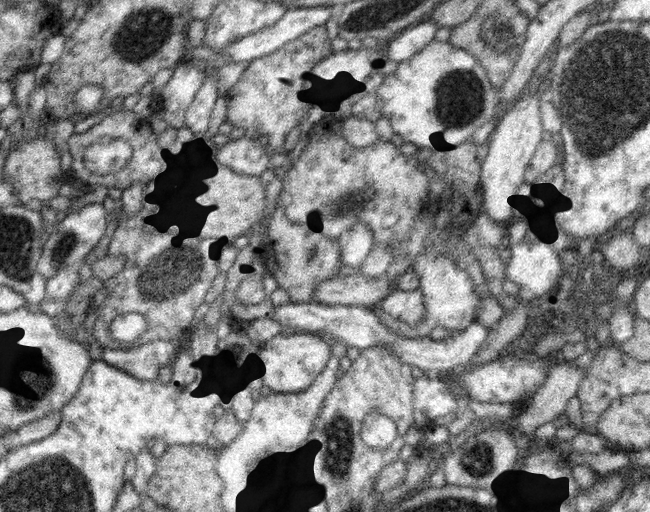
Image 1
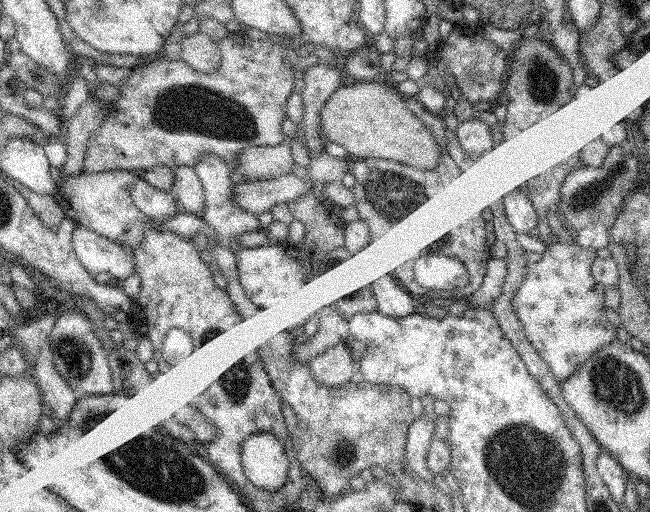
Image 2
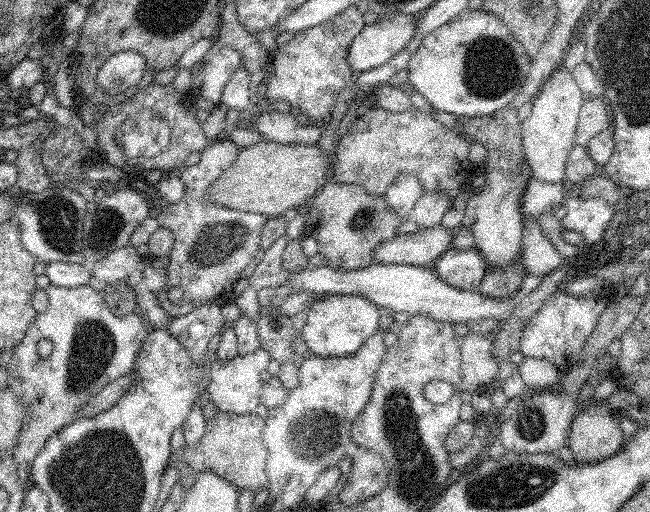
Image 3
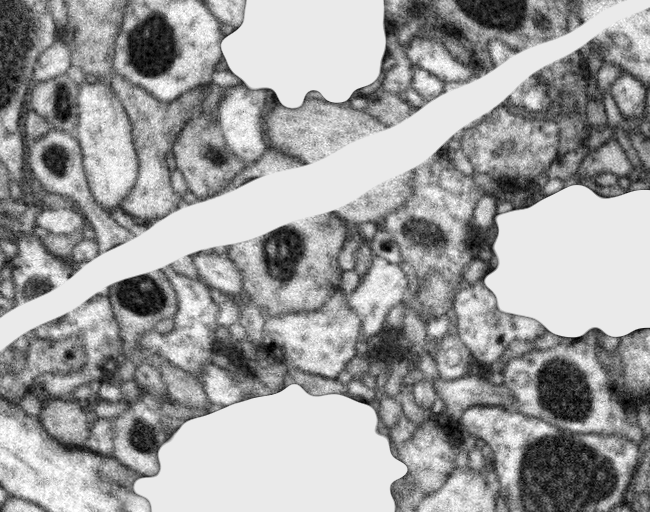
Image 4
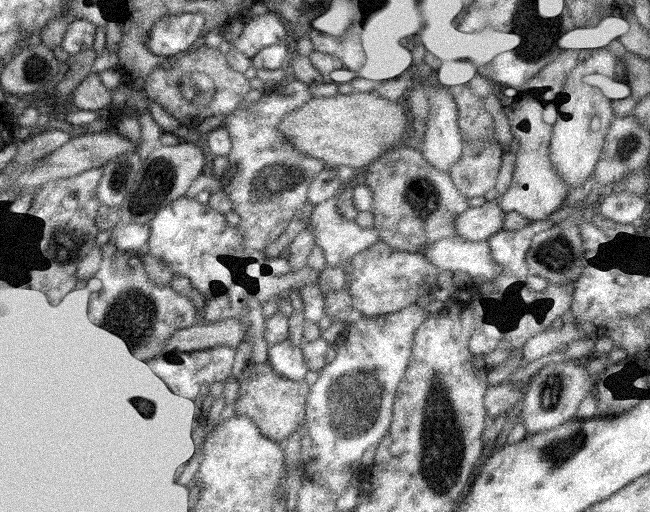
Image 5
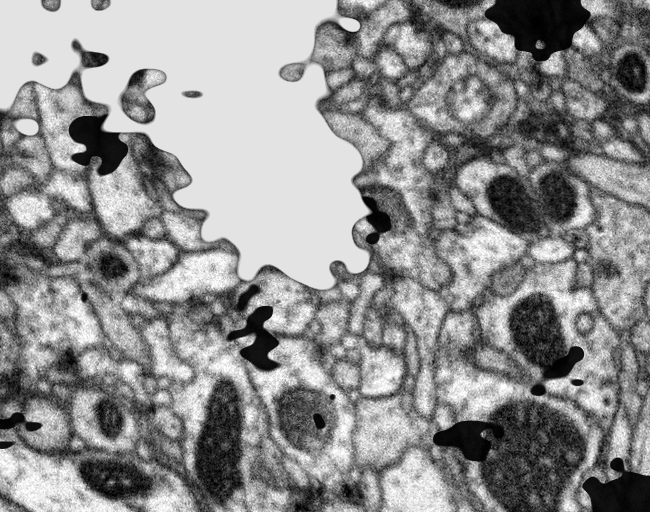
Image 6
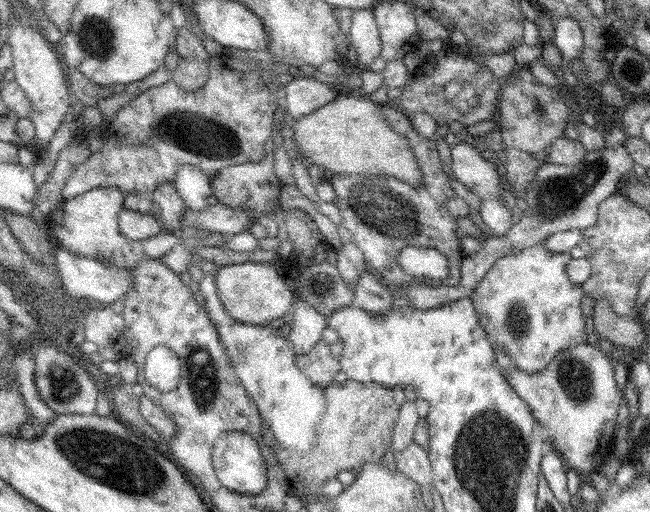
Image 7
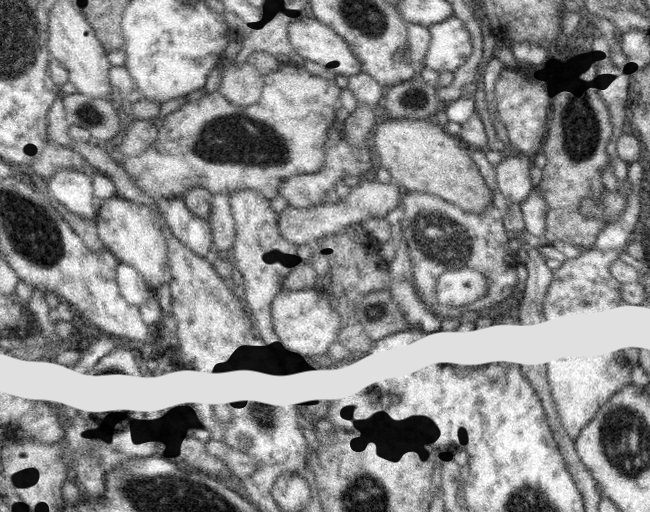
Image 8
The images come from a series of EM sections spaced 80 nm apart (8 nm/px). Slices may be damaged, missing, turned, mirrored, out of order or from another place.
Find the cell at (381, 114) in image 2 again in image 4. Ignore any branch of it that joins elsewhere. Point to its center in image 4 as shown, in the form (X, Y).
(338, 140)

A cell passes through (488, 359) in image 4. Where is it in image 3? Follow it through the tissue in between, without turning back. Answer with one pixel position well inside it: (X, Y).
(127, 266)

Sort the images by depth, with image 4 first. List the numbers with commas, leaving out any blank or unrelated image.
4, 5, 6, 3, 1, 7, 2, 8

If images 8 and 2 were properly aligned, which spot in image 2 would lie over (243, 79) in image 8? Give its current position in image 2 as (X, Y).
(195, 48)

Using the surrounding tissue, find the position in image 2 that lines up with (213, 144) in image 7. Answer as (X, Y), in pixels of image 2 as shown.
(228, 123)

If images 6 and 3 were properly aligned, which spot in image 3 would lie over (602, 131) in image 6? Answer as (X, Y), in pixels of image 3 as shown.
(11, 166)

